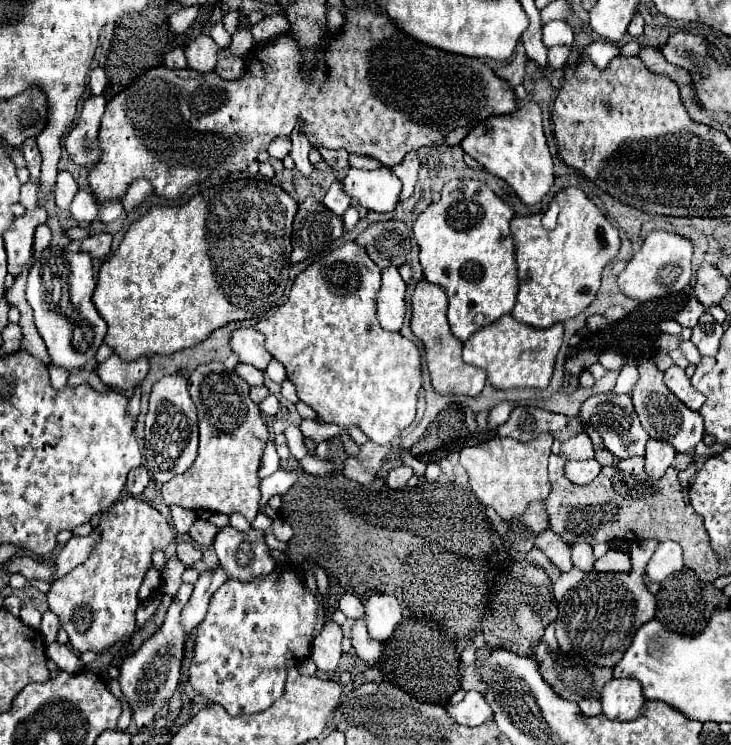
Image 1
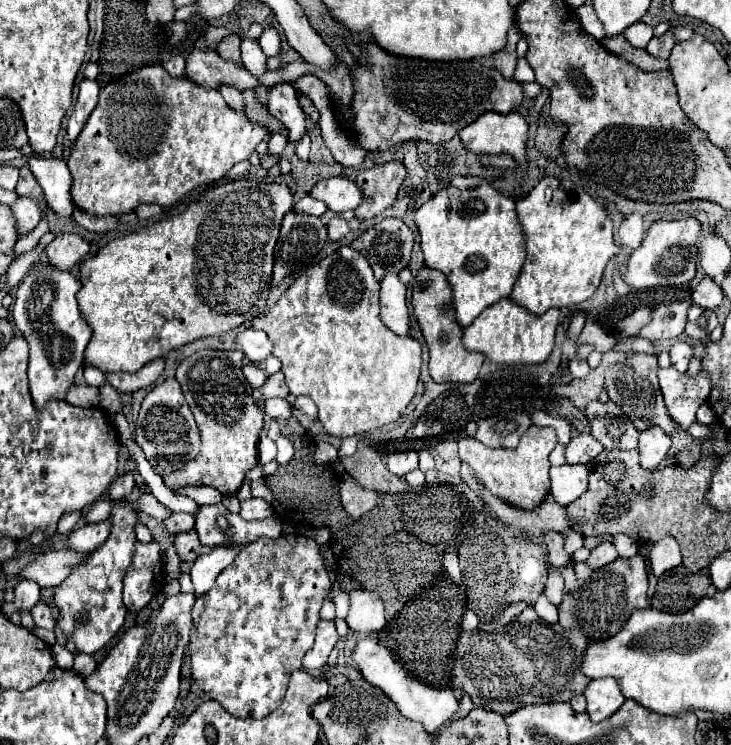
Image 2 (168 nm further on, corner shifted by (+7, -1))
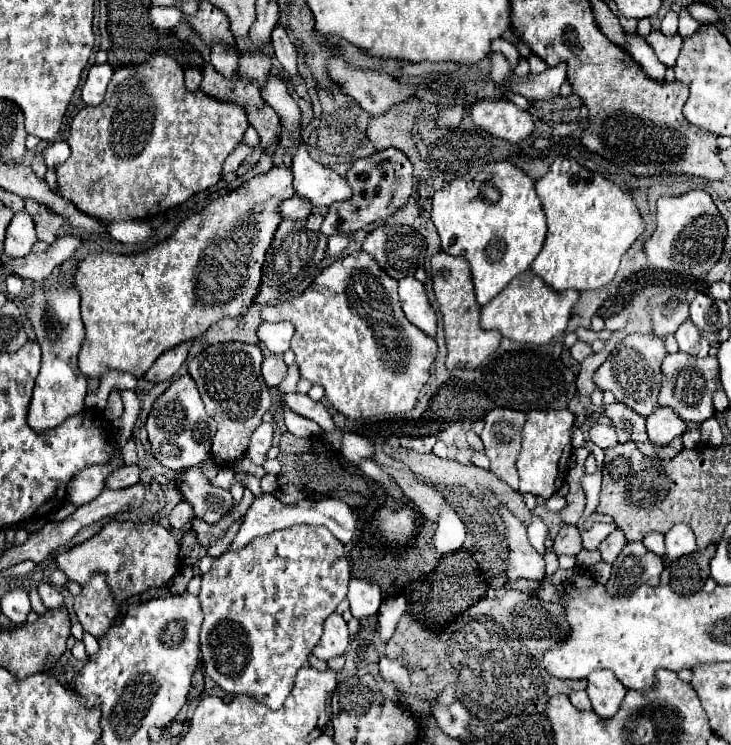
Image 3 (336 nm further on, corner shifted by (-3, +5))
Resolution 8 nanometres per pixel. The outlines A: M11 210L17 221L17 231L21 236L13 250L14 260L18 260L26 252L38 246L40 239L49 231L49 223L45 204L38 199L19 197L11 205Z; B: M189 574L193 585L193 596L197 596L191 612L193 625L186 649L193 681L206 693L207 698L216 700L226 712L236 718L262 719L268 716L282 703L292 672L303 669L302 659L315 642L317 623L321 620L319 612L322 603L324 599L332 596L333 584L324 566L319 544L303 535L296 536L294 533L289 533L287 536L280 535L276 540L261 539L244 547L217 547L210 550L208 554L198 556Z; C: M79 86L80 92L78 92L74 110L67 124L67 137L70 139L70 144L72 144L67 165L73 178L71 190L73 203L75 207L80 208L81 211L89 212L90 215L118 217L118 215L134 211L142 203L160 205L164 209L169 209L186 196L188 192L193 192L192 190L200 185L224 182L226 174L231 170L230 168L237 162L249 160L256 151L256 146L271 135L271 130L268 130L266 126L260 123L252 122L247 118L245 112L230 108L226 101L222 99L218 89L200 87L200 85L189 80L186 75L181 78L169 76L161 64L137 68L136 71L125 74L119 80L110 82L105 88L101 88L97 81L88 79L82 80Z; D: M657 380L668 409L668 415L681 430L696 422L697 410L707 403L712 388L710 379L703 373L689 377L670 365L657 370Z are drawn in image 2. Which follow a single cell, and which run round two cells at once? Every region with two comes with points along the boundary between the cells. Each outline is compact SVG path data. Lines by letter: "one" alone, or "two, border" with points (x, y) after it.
A: two, border (45, 207), (42, 210), (42, 218), (21, 237)
B: two, border (241, 547), (235, 558), (215, 578), (212, 586), (197, 597)
C: two, border (101, 88), (98, 93), (98, 99), (73, 145)
D: one

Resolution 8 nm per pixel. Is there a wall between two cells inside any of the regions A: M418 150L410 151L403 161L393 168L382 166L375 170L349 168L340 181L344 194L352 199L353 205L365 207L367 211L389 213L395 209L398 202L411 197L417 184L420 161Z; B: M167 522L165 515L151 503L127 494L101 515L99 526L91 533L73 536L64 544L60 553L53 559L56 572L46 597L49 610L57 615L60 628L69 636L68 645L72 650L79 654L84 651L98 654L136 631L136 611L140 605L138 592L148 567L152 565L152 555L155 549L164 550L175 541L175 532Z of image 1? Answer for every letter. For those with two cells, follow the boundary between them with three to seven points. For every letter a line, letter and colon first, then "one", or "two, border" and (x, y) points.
A: two, border (392, 168), (391, 172), (401, 184), (398, 201)
B: two, border (98, 527), (99, 541), (90, 555), (53, 581)

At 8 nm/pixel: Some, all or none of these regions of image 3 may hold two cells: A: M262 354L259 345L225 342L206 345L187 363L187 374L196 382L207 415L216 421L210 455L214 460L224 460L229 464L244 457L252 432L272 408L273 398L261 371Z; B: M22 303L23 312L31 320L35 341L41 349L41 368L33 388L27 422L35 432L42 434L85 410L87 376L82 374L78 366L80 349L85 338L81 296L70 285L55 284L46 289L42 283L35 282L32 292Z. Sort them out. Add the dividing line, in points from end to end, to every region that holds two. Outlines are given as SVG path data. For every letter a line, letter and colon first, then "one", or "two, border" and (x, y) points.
A: one
B: one

